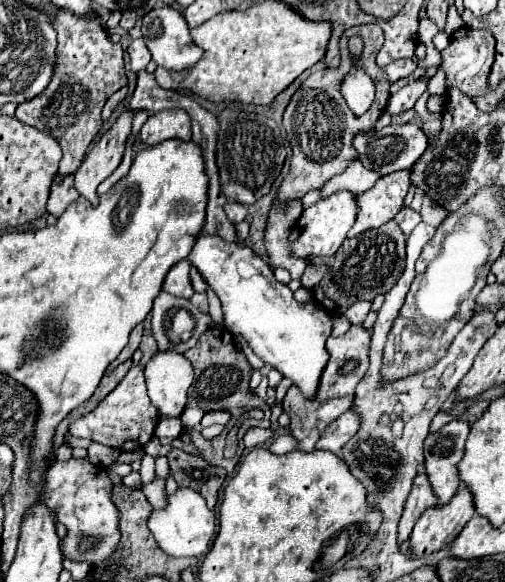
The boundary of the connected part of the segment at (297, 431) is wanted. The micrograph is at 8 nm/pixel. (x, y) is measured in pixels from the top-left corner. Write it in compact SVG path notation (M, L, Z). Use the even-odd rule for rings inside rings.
M351 326L349 332L341 338L329 338L327 340L327 352L329 352L329 362L319 378L319 388L313 398L305 398L295 386L291 386L281 402L283 412L289 414L291 424L289 432L297 440L297 450L301 452L311 452L315 448L315 442L323 434L323 430L337 420L343 412L351 408L351 398L355 392L355 386L367 372L367 362L369 362L369 342L371 342L371 330L365 330L361 326Z

